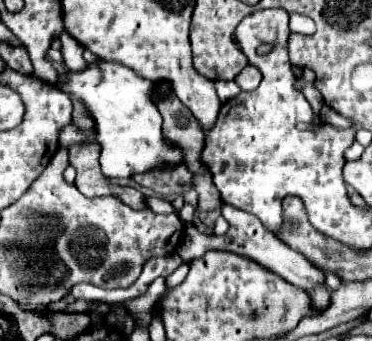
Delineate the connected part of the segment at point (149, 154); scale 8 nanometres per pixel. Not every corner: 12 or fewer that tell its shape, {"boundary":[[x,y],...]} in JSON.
{"boundary":[[106,60],[56,88],[94,122],[60,146],[96,142],[104,176],[184,162],[164,144],[154,82]]}

